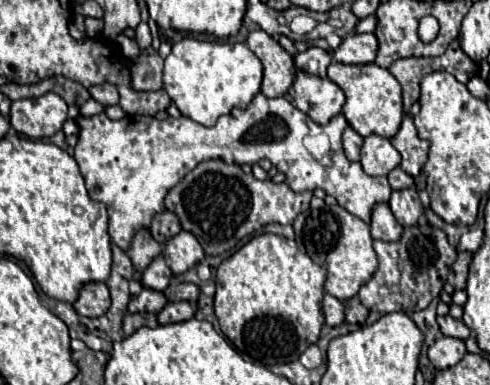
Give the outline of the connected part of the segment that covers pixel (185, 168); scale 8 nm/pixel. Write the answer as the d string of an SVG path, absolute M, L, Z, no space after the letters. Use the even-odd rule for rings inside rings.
M256 94L254 100L250 102L250 106L246 110L232 110L230 114L224 114L218 118L218 122L210 128L190 120L190 118L166 118L166 120L156 120L154 116L126 116L122 120L110 120L104 112L92 118L82 118L78 116L76 122L80 124L80 134L78 134L78 144L74 148L74 158L80 166L80 172L86 180L86 186L90 190L90 196L102 204L106 204L108 208L108 216L110 216L110 224L108 224L108 232L114 240L114 244L118 244L122 250L130 248L130 242L134 238L134 234L142 228L150 226L150 220L154 214L160 214L164 210L164 196L168 194L168 190L178 184L178 180L182 180L182 176L186 176L190 170L196 168L196 164L200 164L202 160L224 160L226 164L256 164L260 158L266 158L272 162L274 168L278 168L278 172L282 172L288 180L288 186L294 192L304 192L304 190L324 190L326 194L334 196L338 200L338 204L342 208L346 208L350 214L362 218L364 222L370 222L370 214L374 208L374 202L388 202L390 200L390 184L386 176L368 176L360 162L350 162L344 152L342 152L342 132L346 128L346 118L342 114L338 114L336 118L332 118L326 124L326 136L330 138L330 152L322 158L316 160L302 144L304 136L308 134L318 134L324 132L324 126L316 126L310 122L310 118L300 112L292 102L288 102L284 96L280 98L266 98L264 94ZM94 188L100 188L100 192L96 192Z

